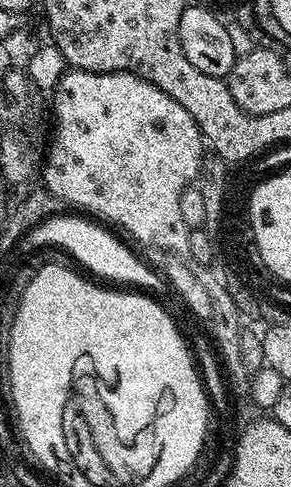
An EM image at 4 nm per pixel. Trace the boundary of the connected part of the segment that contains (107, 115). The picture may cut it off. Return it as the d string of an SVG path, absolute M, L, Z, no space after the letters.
M70 70L59 80L56 91L52 96L52 116L58 119L58 125L52 128L52 139L48 144L48 151L44 156L44 187L52 195L63 199L67 206L74 210L81 210L94 218L101 218L103 221L111 220L114 224L119 224L126 232L131 232L142 244L151 244L154 248L163 248L166 252L189 253L191 229L186 227L182 221L180 212L180 198L186 188L191 187L199 179L204 168L204 141L202 131L196 126L192 114L180 106L168 94L164 94L156 86L152 86L146 80L141 80L139 76L133 76L131 72L80 72Z

